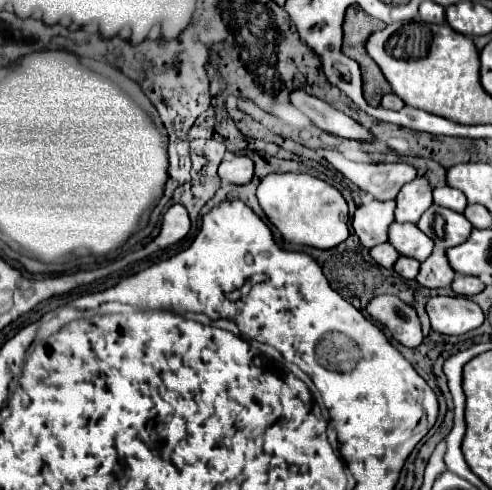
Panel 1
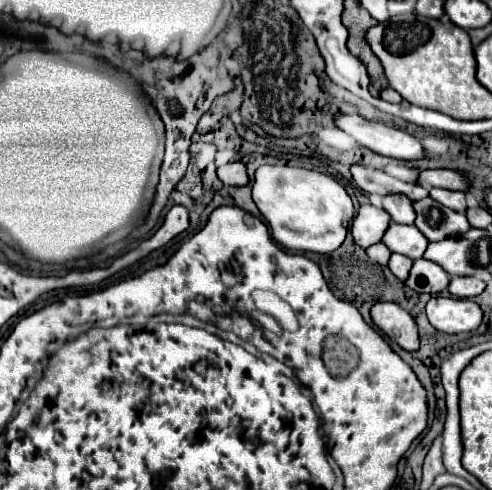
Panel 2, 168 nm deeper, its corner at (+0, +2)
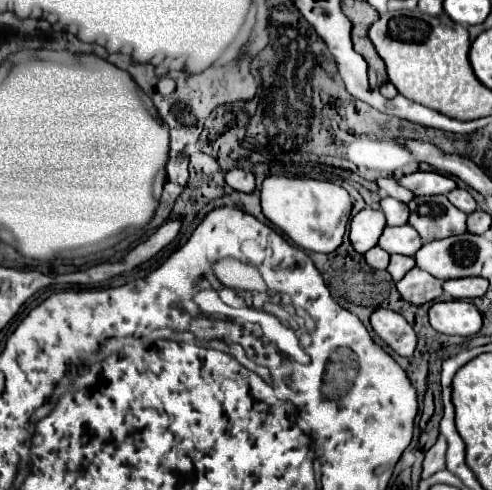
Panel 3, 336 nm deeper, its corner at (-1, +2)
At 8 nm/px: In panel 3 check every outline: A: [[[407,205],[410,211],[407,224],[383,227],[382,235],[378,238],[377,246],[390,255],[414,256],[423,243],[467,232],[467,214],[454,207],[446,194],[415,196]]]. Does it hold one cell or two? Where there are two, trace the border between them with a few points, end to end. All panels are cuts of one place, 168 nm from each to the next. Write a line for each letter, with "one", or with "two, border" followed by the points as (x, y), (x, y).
A: two, border (406, 224), (413, 228), (423, 242)

